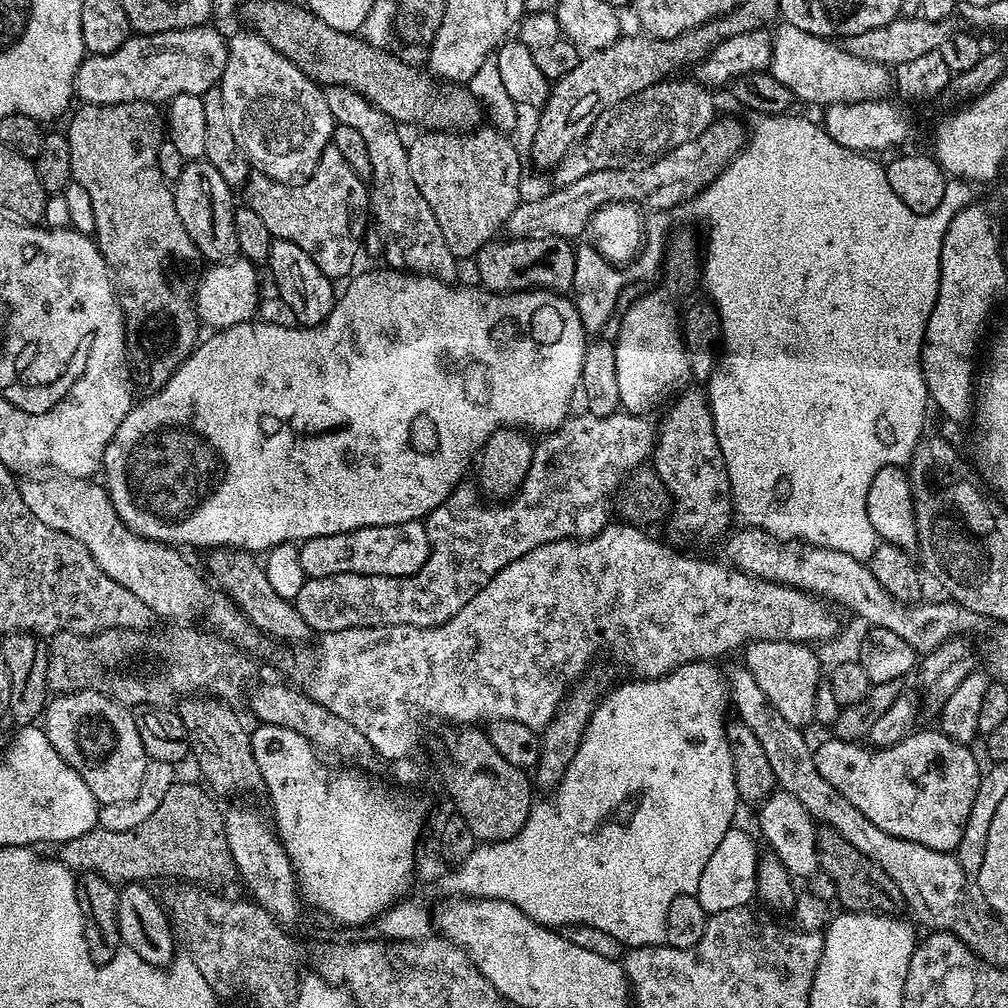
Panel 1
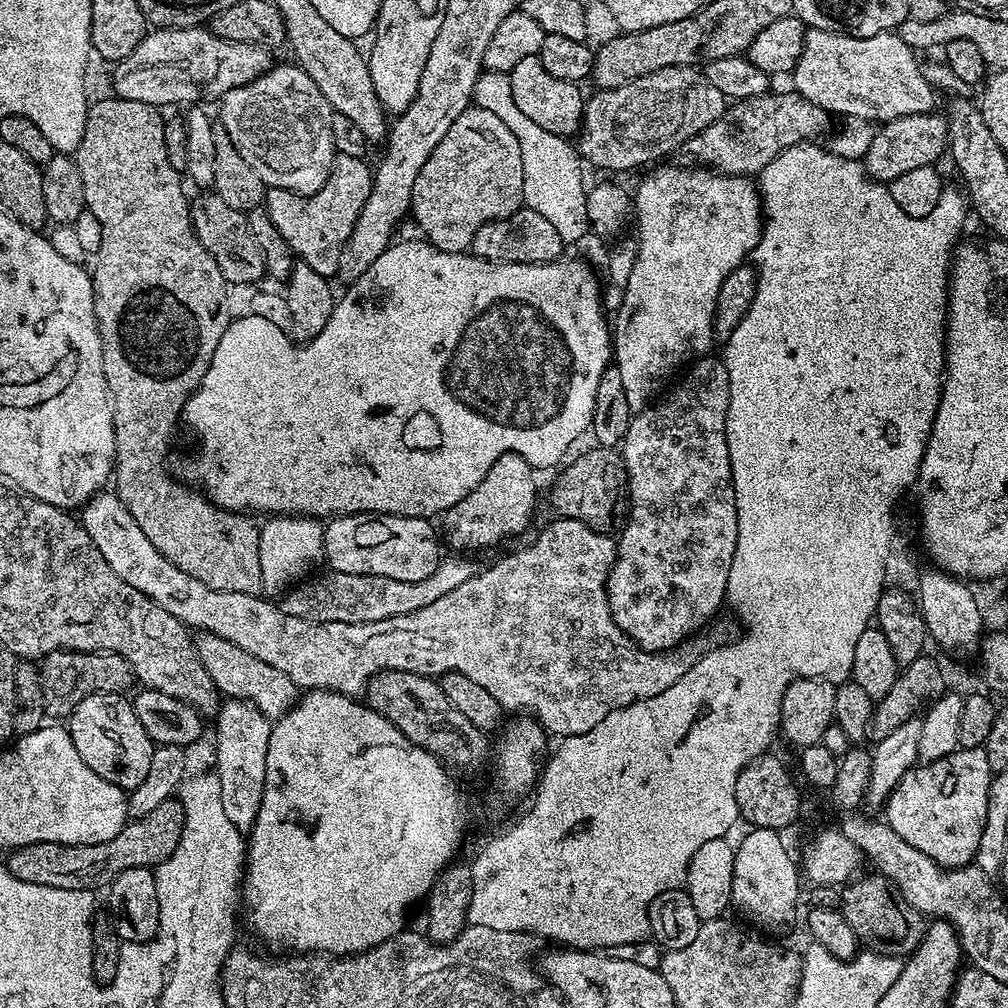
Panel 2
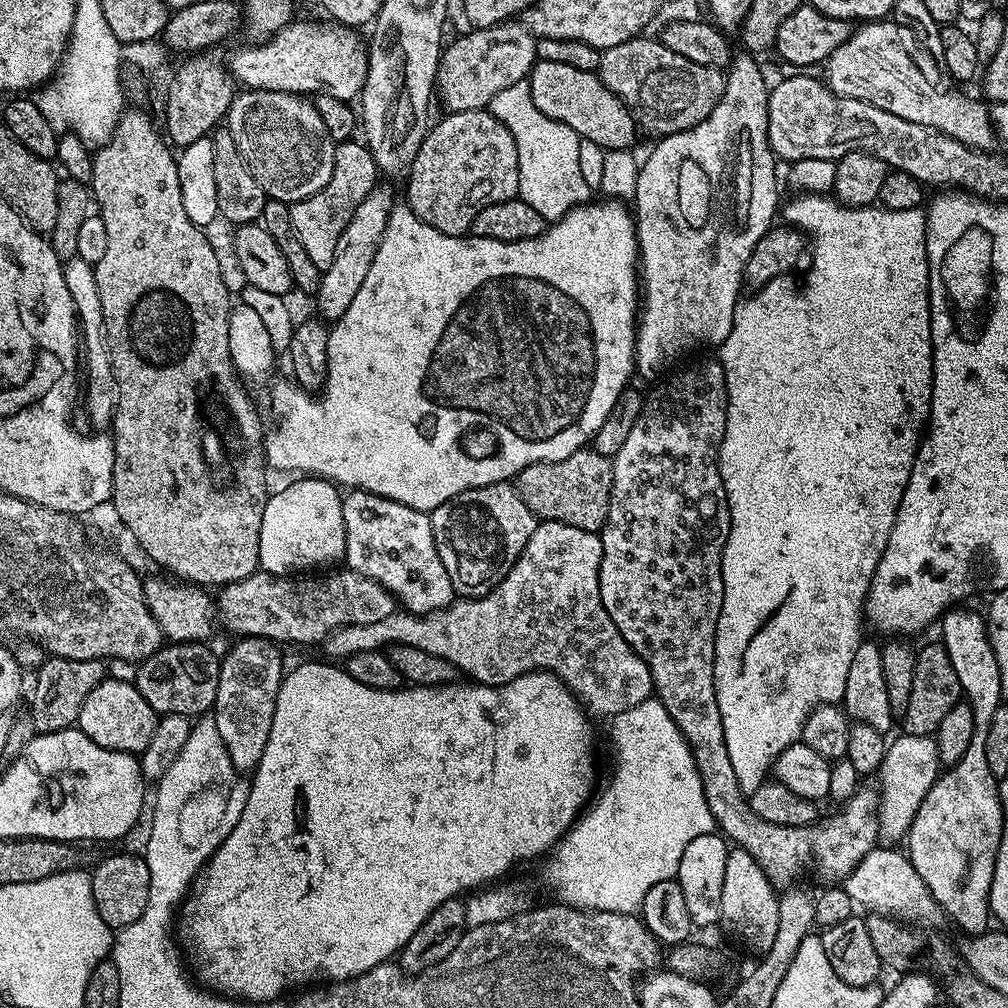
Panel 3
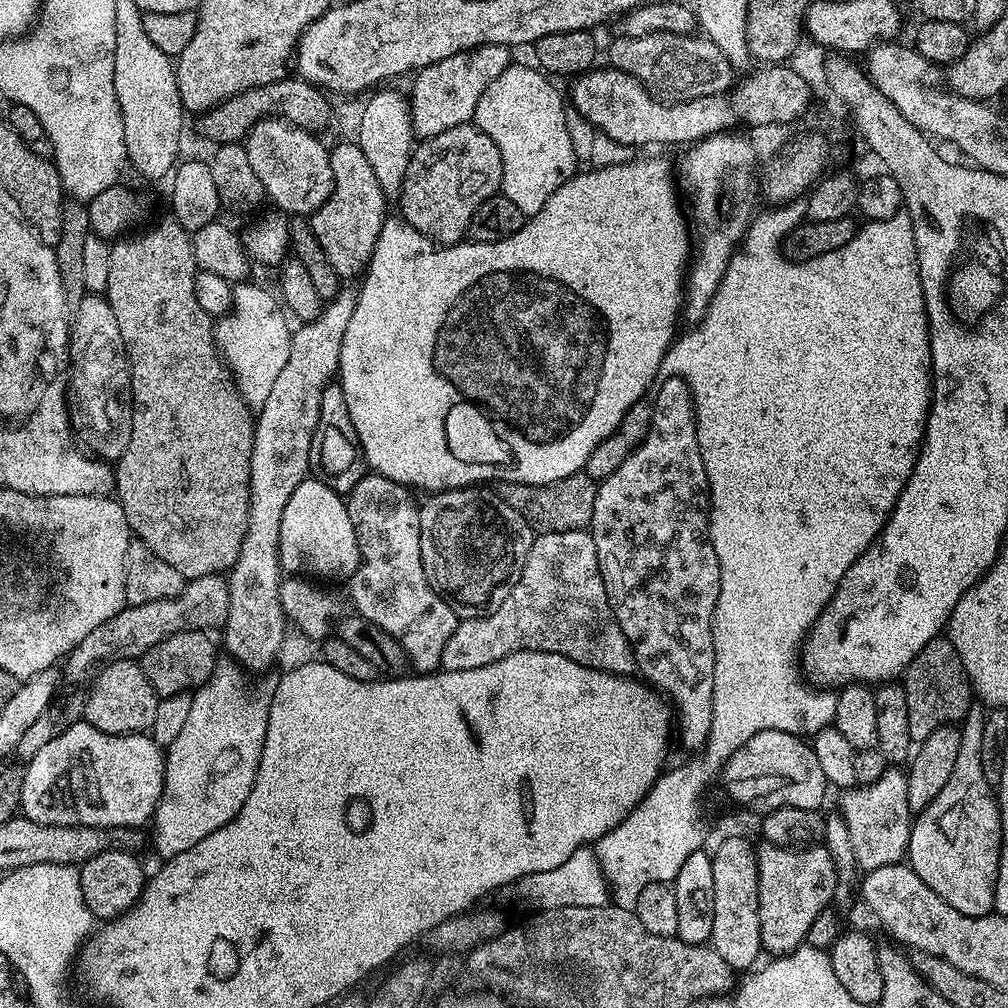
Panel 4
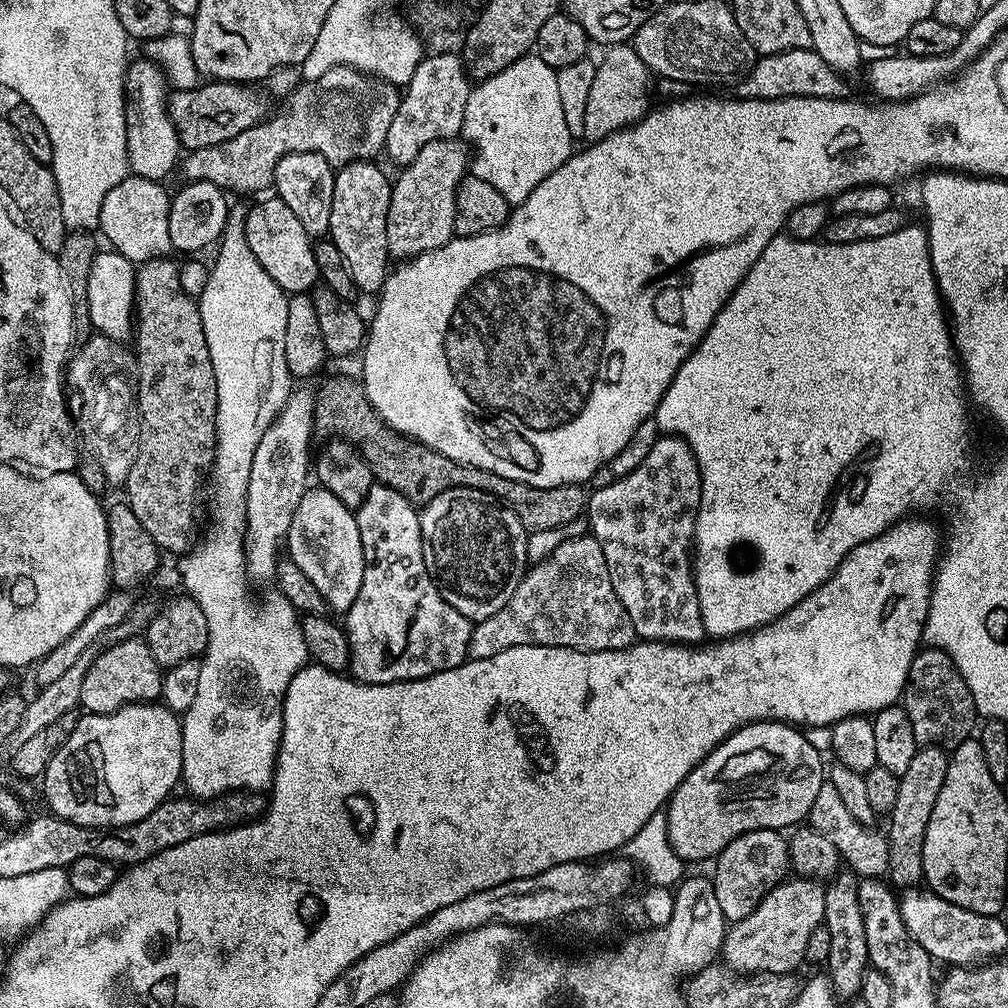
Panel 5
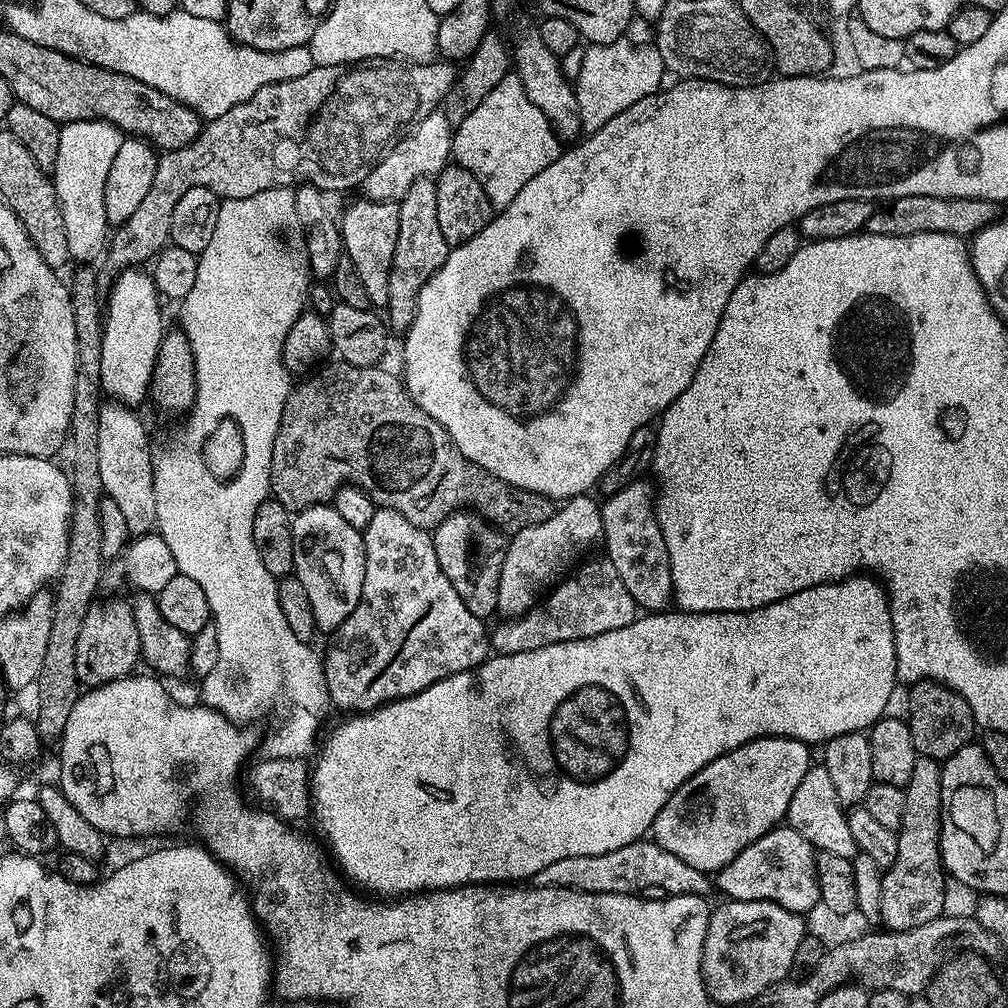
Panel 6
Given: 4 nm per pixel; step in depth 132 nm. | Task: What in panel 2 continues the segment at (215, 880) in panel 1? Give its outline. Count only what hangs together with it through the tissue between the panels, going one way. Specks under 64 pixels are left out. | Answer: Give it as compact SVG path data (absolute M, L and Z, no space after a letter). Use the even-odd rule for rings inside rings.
M168 799L140 819L129 819L114 838L93 844L59 844L38 842L15 849L6 861L9 872L22 882L38 886L54 886L62 890L97 890L112 883L122 870L152 868L160 864L178 846L184 811L179 799Z

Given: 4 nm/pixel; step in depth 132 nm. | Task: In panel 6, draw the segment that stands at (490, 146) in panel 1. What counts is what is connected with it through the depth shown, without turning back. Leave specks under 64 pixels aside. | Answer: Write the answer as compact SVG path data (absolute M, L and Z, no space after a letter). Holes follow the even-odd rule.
M435 179L414 182L398 201L398 246L394 246L394 262L390 266L390 298L386 309L386 323L393 333L403 334L414 322L418 310L418 294L422 286L446 262L450 245L442 238L438 226L438 194Z

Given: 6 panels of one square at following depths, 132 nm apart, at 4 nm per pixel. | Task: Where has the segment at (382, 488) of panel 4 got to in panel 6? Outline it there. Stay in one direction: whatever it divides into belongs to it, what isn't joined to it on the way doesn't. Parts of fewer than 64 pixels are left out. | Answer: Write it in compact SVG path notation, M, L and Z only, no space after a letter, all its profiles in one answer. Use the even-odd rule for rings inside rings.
M377 507L374 518L370 518L370 526L362 529L362 535L364 537L364 581L360 601L358 606L354 606L346 622L342 622L342 626L338 626L336 631L331 633L329 640L332 641L329 642L328 649L323 649L322 652L331 707L341 708L344 714L373 712L375 708L381 708L383 704L389 704L392 700L404 700L407 696L416 696L422 690L434 686L434 682L442 682L442 678L479 668L490 656L490 632L487 627L484 629L485 621L481 617L470 614L470 610L466 610L466 602L458 598L458 590L454 590L450 578L442 574L442 566L438 566L438 554L434 554L434 542L425 529L414 526L414 522L402 518L398 510Z

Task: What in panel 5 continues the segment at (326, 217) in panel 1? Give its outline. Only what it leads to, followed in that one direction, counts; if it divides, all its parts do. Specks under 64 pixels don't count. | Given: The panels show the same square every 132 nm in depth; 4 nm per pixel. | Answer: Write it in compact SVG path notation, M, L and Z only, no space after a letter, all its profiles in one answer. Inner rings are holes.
M355 160L343 165L334 178L334 202L330 202L330 226L328 236L338 246L346 266L350 270L350 278L354 278L357 289L361 293L379 294L388 281L390 257L386 246L386 214L390 210L390 194L392 180L372 160Z

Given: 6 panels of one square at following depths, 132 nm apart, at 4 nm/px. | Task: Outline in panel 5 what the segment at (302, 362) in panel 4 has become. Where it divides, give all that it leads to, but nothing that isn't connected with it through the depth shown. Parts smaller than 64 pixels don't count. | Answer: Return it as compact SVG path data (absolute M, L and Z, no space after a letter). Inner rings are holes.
M297 387L289 392L288 401L282 406L280 413L274 418L272 425L266 430L266 434L262 436L262 442L258 444L258 450L254 452L254 462L250 466L250 486L246 490L246 506L244 507L244 557L246 558L246 566L248 567L249 581L264 584L273 579L276 575L276 563L282 558L282 549L285 547L288 531L290 530L290 522L294 522L294 510L298 510L298 502L302 502L302 494L308 491L310 487L310 456L308 460L308 451L312 448L312 436L314 437L314 421L316 419L316 396L308 388Z

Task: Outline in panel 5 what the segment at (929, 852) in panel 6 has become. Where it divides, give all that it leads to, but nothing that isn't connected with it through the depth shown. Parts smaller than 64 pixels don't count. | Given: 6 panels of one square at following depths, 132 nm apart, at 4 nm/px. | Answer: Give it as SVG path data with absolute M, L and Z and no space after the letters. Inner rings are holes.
M917 747L914 758L906 774L900 776L898 798L887 817L888 828L888 878L895 886L901 888L915 887L923 879L922 842L926 842L926 826L930 822L930 814L934 810L934 802L938 802L938 790L942 790L942 782L946 778L946 766L949 753L943 748Z

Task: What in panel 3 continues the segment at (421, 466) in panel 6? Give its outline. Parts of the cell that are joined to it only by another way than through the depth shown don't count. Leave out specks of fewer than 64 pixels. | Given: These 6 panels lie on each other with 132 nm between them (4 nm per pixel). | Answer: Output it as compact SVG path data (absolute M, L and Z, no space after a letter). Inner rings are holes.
M590 446L580 448L574 454L570 454L570 458L562 458L558 462L534 462L514 477L514 487L518 498L526 502L526 506L536 515L537 521L562 522L566 526L578 526L578 530L594 533L599 533L606 522L611 485L612 460L598 454Z

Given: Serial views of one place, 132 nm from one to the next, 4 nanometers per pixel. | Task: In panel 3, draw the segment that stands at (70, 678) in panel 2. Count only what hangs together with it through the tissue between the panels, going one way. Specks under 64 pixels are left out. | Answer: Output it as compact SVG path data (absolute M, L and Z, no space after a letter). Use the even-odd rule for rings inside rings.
M49 655L39 665L36 689L32 692L30 715L37 733L60 734L64 728L73 727L80 719L82 702L86 702L90 690L94 690L94 686L98 686L106 678L104 668L106 664L102 660L75 660Z

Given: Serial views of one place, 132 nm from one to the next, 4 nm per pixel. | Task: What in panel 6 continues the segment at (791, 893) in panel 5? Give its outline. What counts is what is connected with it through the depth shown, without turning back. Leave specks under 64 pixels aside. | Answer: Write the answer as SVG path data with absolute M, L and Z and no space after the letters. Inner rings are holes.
M728 900L721 908L713 907L711 914L700 963L709 1000L717 1005L744 1006L767 988L789 979L798 942L806 934L801 913L786 910L772 900Z

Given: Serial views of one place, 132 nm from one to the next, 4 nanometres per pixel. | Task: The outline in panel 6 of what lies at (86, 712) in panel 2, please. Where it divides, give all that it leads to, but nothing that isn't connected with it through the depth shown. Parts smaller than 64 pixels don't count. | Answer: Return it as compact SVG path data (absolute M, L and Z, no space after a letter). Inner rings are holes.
M131 607L89 608L76 647L76 669L81 685L85 689L97 688L123 676L133 675L137 671L136 663L139 665L141 660L138 626Z

